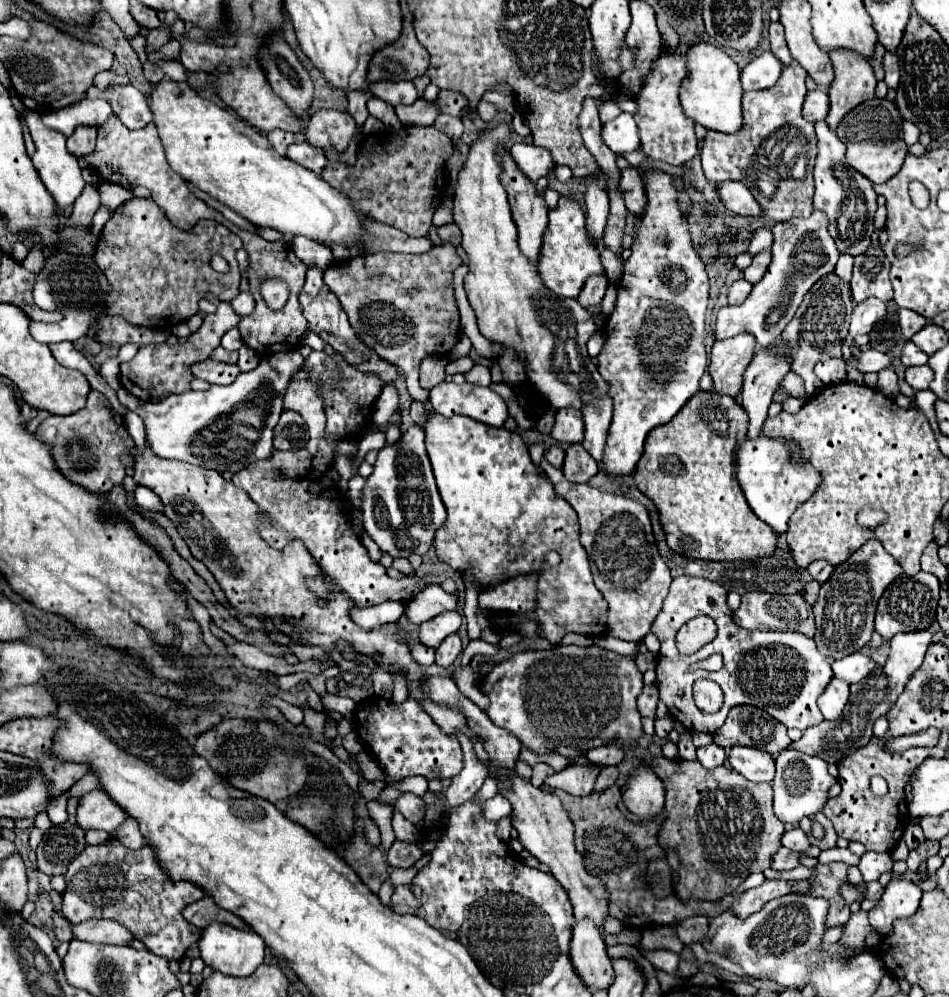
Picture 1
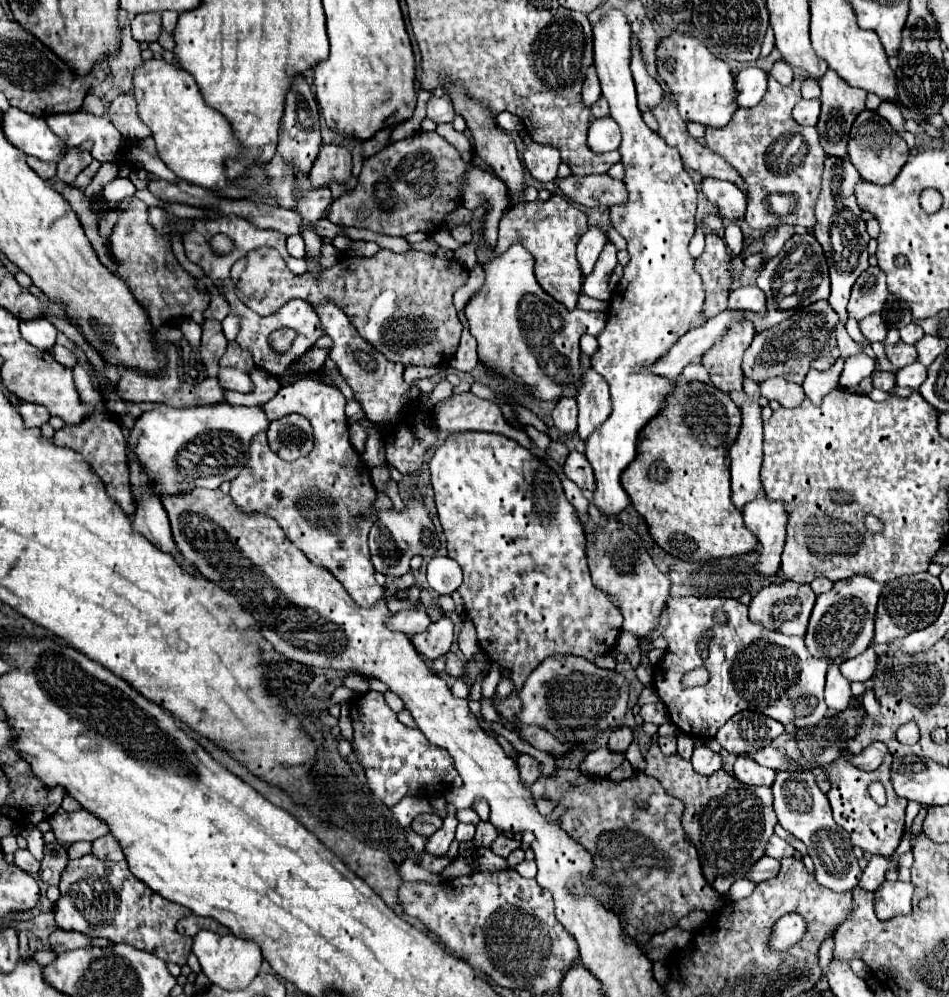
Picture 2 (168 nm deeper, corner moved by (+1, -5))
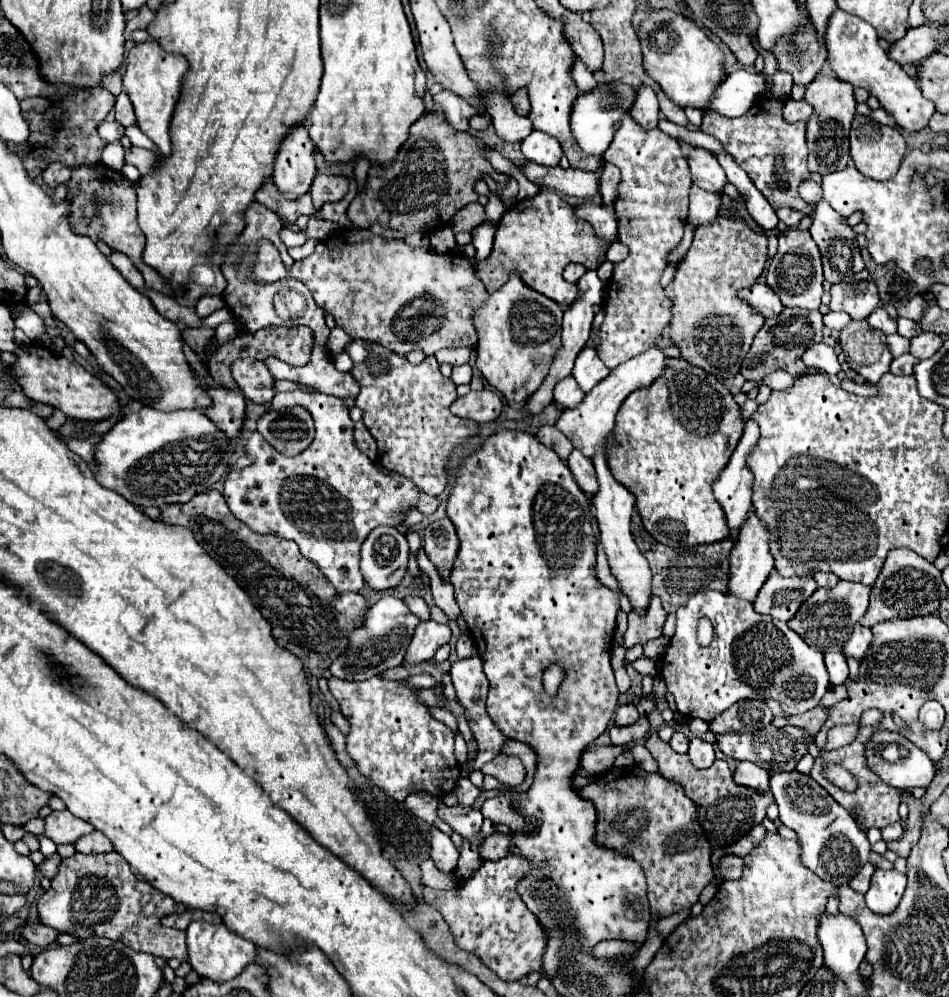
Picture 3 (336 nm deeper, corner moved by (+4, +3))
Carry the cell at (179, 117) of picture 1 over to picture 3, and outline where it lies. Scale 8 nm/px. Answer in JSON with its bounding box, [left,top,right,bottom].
[122,41,188,155]

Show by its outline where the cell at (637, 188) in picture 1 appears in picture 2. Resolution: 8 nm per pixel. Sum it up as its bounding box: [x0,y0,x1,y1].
[555,173,627,207]

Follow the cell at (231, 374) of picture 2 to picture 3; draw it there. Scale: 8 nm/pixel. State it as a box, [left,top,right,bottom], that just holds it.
[232,359,276,403]

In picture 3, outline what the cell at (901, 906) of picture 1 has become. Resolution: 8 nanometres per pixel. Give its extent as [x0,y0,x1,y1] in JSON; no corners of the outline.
[866,869,906,915]

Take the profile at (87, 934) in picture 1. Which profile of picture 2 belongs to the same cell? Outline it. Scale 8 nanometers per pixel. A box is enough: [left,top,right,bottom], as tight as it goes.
[49,929,93,953]

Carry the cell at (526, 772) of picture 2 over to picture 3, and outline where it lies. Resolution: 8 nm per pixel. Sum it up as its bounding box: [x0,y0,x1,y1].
[480,755,526,787]

